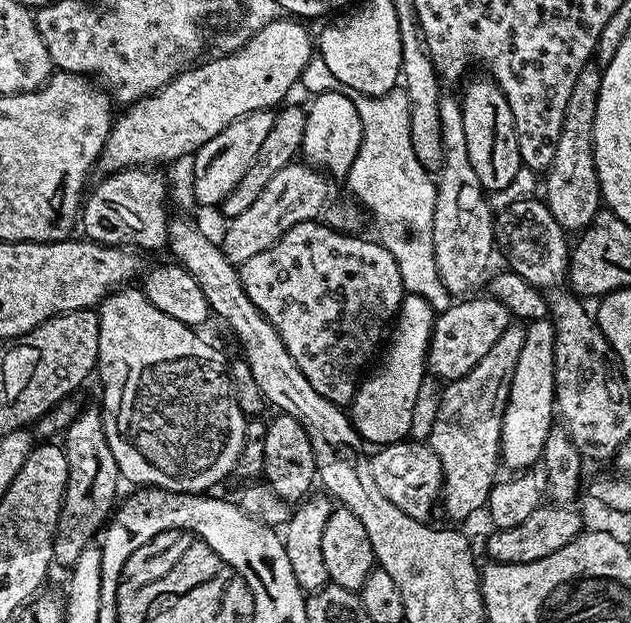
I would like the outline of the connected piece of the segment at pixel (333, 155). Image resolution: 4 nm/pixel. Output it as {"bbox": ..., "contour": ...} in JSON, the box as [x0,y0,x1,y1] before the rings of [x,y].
{"bbox":[302,90,361,179],"contour":[[[327,90],[314,95],[304,114],[305,133],[302,137],[302,157],[313,167],[325,171],[330,177],[344,179],[355,161],[361,146],[361,118],[348,93]]]}

